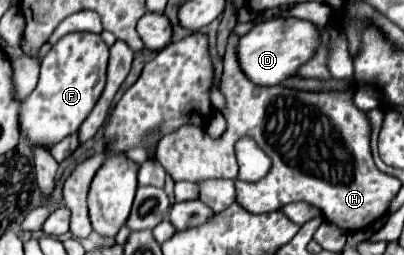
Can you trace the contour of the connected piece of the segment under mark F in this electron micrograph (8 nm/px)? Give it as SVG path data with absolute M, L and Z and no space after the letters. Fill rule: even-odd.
M73 32L51 46L41 60L37 88L21 104L21 130L27 132L31 146L49 148L79 130L105 88L107 60L109 48L99 34Z

